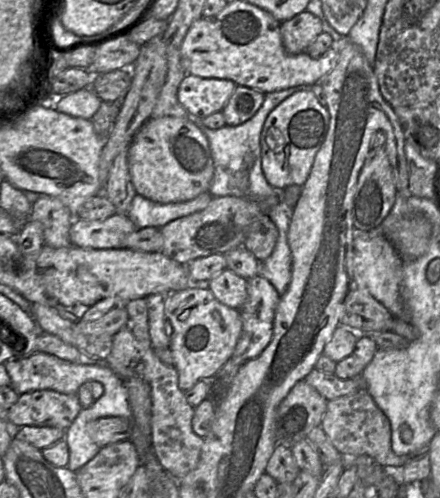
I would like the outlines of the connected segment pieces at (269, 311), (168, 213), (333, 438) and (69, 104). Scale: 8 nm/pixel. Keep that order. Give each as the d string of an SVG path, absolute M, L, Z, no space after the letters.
M263 276L247 280L247 300L239 309L242 331L232 357L243 364L258 356L269 344L280 295Z
M205 191L192 200L161 204L136 194L131 202L127 216L132 220L136 228L161 228L172 220L205 209L212 198L210 192Z
M365 388L349 395L328 400L320 427L344 458L367 455L374 458L382 466L402 468L409 458L415 456L398 456L392 451L389 419Z
M82 88L64 96L53 96L45 103L72 117L91 119L101 105L100 98L91 88Z

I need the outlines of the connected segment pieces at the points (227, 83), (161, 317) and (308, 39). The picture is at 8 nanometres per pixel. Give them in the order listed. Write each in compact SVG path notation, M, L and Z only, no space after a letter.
M186 74L179 85L177 99L189 114L203 119L221 112L235 87L231 80Z
M158 293L146 297L149 336L154 349L169 348L170 331L165 318L165 302L169 295L169 293Z
M305 10L281 22L280 32L286 52L296 55L305 52L323 31L320 19Z

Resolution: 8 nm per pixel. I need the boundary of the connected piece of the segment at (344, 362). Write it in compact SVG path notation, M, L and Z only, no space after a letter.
M362 336L357 339L353 352L337 362L334 374L341 379L360 377L378 348L378 345L372 338Z

